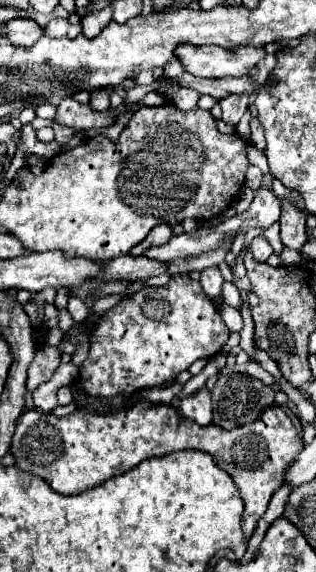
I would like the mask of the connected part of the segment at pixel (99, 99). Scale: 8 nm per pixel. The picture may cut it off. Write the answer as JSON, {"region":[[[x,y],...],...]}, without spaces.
{"region":[[[92,91],[90,105],[92,105],[96,111],[108,111],[108,109],[110,109],[110,97],[108,97],[108,93],[106,93],[106,91]]]}

